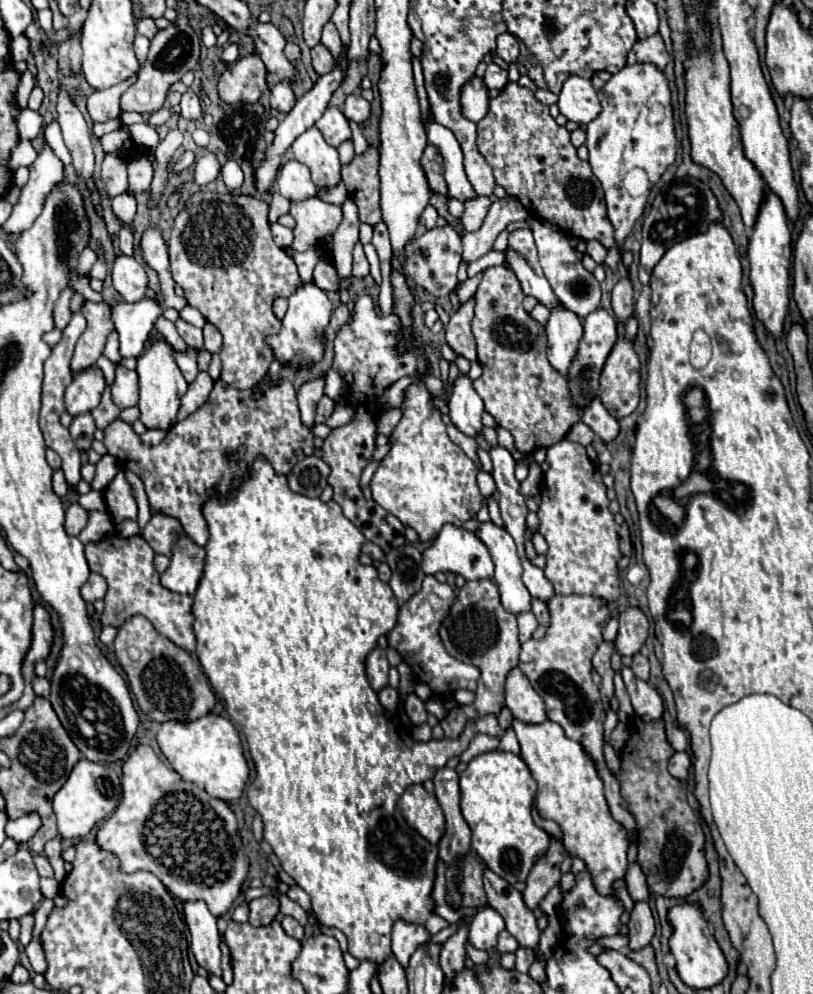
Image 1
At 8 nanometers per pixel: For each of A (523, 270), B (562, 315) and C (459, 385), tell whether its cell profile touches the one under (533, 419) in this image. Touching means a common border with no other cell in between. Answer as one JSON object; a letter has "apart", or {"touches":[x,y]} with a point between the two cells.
{"A":{"touches":[517,279]},"B":{"touches":[547,355]},"C":{"touches":[479,395]}}

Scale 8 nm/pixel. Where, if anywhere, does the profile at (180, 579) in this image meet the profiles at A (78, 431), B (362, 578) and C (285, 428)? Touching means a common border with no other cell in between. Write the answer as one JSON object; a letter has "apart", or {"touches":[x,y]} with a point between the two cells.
{"A":"apart","B":{"touches":[203,571]},"C":{"touches":[192,539]}}

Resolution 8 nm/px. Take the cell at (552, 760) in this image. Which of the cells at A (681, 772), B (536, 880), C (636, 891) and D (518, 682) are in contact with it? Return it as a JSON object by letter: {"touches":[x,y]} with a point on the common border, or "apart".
{"A":"apart","B":{"touches":[563,846]},"C":{"touches":[626,872]},"D":{"touches":[530,724]}}

